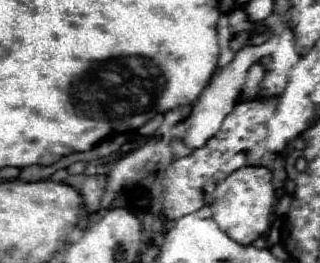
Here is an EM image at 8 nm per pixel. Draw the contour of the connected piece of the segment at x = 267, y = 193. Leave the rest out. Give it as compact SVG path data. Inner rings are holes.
M242 167L224 181L218 183L212 179L206 185L206 201L214 213L212 219L230 239L242 245L252 245L270 227L274 199L276 195L272 187L272 173L266 167Z

